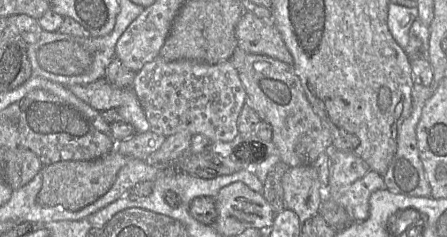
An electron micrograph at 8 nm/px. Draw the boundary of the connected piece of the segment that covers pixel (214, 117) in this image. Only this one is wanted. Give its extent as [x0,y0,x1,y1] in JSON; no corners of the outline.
[132,56,246,143]

